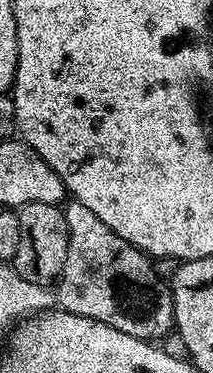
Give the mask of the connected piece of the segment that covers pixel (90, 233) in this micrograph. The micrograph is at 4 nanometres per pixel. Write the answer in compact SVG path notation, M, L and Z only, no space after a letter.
M70 200L64 206L66 223L70 239L68 240L68 260L62 269L61 278L57 279L58 294L56 290L56 302L61 309L88 316L97 322L108 324L116 328L116 332L124 332L133 338L139 338L145 342L157 343L175 329L174 324L174 295L171 287L158 275L158 270L150 255L143 254L128 240L116 236L96 212L88 212L84 204Z

